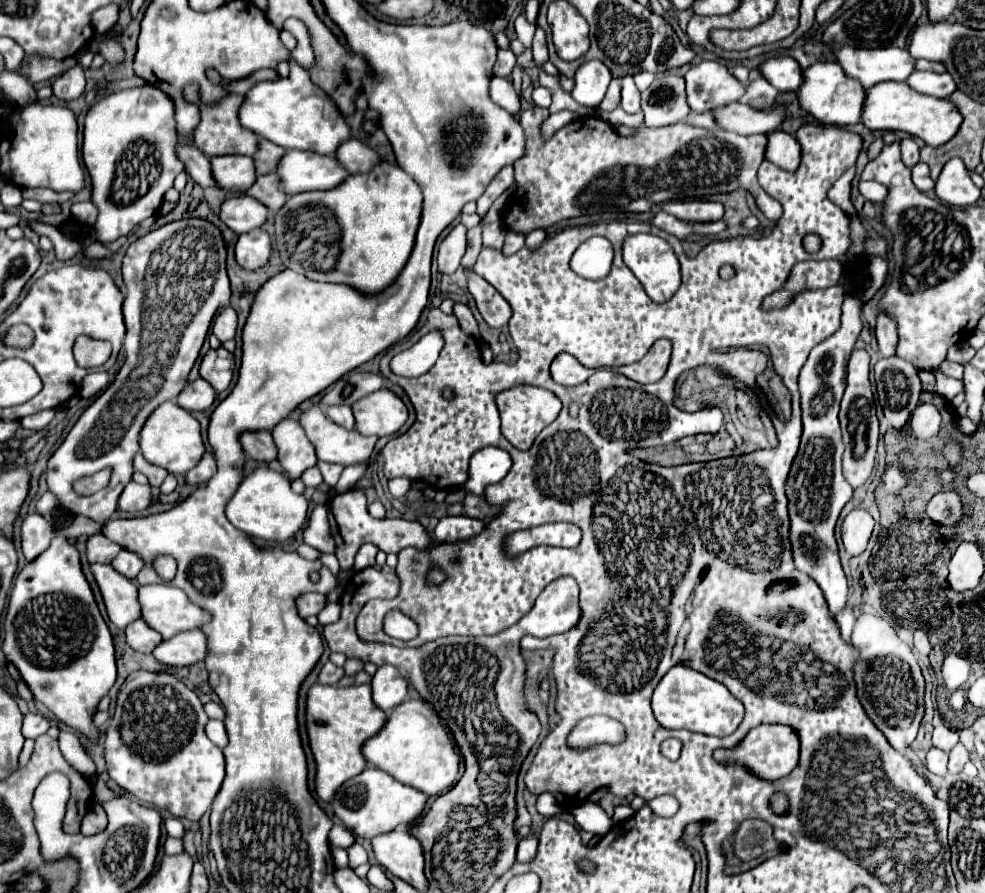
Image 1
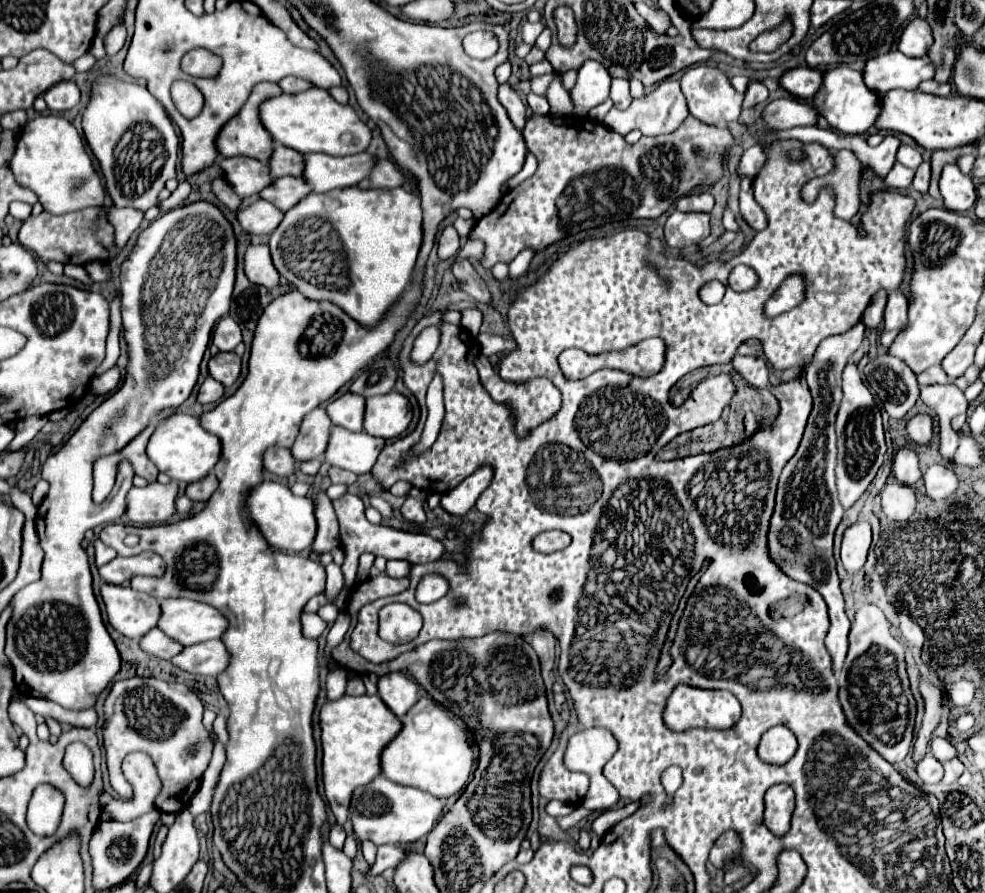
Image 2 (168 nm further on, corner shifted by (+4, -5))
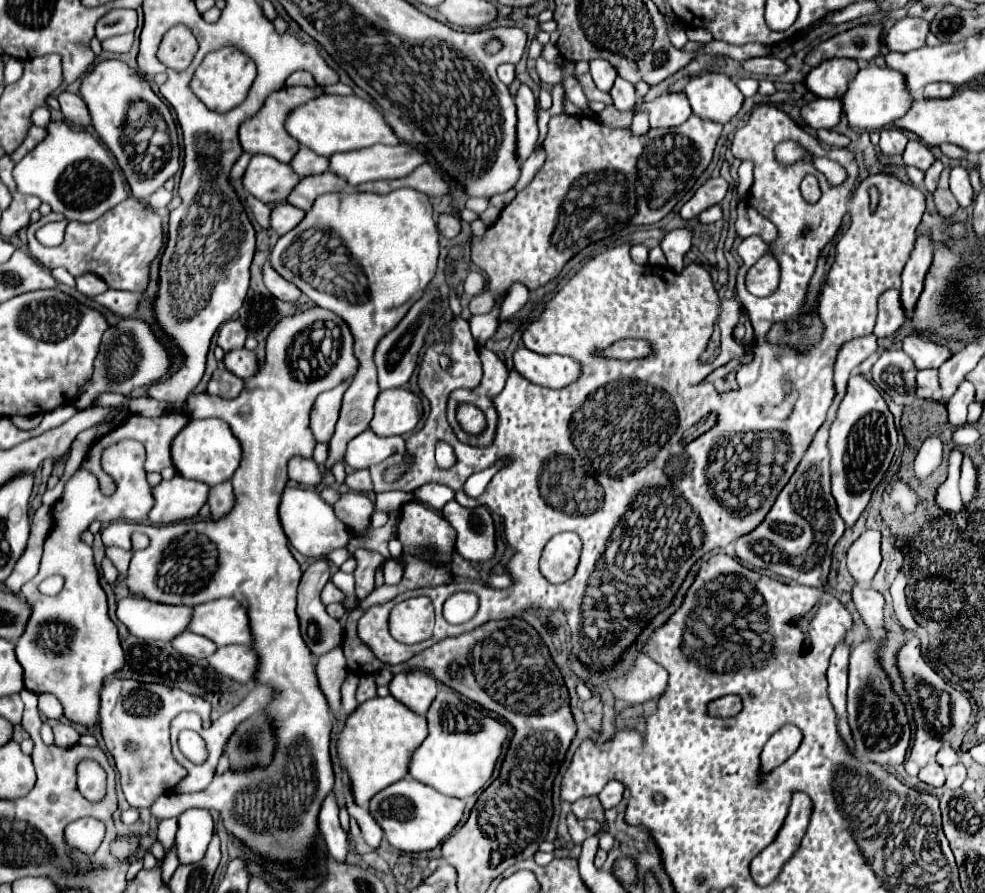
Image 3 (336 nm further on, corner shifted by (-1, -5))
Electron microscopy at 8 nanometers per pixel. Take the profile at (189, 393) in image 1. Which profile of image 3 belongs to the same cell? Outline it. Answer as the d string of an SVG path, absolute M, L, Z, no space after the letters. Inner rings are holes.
M216 369L208 383L208 393L216 397L232 399L232 397L238 397L242 389L244 389L244 381L224 369Z

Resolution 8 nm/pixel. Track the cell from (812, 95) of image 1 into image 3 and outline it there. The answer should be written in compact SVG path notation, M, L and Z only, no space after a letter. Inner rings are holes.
M864 67L856 73L848 91L842 95L842 109L852 129L860 131L880 131L886 125L892 125L896 119L904 117L910 109L912 95L906 91L904 75L888 67Z

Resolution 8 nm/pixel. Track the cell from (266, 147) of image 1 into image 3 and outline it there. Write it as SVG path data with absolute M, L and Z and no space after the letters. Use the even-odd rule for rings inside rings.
M302 147L298 149L298 153L292 157L290 161L290 167L300 175L300 177L306 177L306 175L316 175L316 173L324 173L328 171L328 159L322 157L322 155L316 155L314 151L310 151L308 147Z

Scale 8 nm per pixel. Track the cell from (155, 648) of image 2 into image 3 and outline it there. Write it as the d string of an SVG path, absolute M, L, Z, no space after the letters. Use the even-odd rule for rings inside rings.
M190 631L176 635L176 639L172 639L170 643L172 647L176 647L176 651L180 651L180 655L190 655L190 657L208 657L216 651L216 645L210 639L194 635Z

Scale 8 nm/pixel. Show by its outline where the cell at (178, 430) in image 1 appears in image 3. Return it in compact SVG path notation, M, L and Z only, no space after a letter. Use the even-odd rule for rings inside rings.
M190 419L188 427L172 439L172 465L182 477L218 485L228 481L240 465L240 443L232 435L230 427L220 419Z

